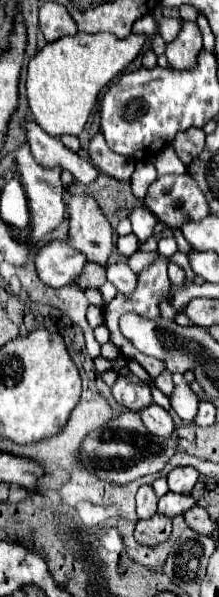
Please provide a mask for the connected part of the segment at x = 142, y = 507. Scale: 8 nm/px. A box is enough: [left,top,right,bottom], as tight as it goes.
[137,485,157,519]

